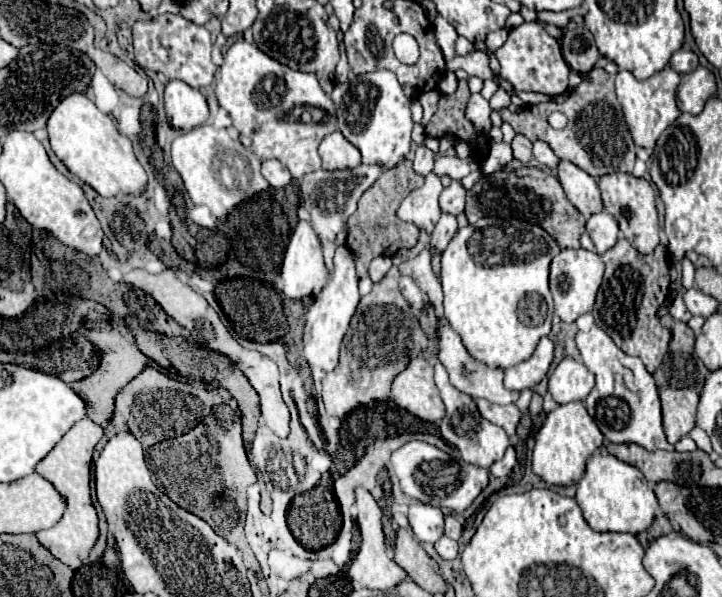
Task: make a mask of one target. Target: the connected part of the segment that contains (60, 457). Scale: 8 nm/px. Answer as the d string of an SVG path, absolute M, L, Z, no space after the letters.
M83 418L77 424L73 424L63 434L59 444L35 466L35 472L41 474L45 480L49 480L67 504L61 520L53 528L37 532L37 540L57 560L71 566L73 570L77 570L83 564L83 560L89 556L89 552L91 552L91 548L93 548L93 544L97 542L97 536L99 536L97 512L91 504L91 492L89 492L89 470L91 470L93 448L101 440L101 436L103 436L103 426L91 422L89 418Z

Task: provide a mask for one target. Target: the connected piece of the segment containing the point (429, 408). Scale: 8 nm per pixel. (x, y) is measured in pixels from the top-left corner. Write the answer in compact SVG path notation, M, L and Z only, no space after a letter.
M413 358L391 384L391 400L413 416L435 422L445 414L443 400L433 382L433 364L425 358Z

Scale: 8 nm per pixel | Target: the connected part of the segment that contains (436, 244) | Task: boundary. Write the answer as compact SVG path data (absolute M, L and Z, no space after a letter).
M443 214L439 218L433 234L431 234L431 256L441 254L447 248L449 240L455 236L455 232L457 232L457 220L455 220L455 216Z

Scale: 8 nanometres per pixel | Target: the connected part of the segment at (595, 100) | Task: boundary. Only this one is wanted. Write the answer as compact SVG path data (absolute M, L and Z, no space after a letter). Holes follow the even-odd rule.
M593 68L587 72L581 80L581 84L571 90L569 98L563 104L533 104L525 106L517 112L509 112L507 108L501 110L501 118L513 126L515 132L525 134L531 142L543 140L551 146L551 150L563 160L573 162L581 170L585 170L591 176L605 176L613 172L633 172L635 164L635 144L631 140L631 134L627 130L627 124L623 120L621 106L615 96L613 88L615 76L607 74L603 68ZM551 112L563 112L569 120L569 124L563 130L553 130L547 122L547 116Z

